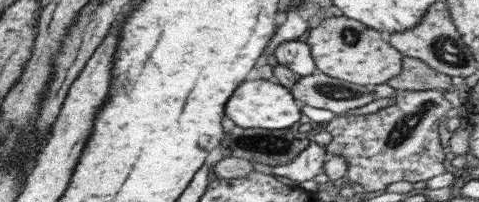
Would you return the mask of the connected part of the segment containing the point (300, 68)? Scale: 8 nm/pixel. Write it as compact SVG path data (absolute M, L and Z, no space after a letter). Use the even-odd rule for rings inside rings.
M283 41L274 49L274 55L279 64L286 65L292 72L300 76L316 71L316 63L307 42Z

